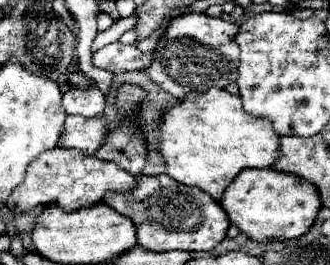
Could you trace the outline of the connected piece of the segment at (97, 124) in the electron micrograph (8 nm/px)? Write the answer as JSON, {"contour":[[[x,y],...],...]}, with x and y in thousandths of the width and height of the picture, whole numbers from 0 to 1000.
{"contour":[[[209,434],[197,449],[185,532],[173,540],[173,555],[227,555],[270,585],[288,585],[294,562],[318,540],[324,502],[330,502],[330,464],[312,434],[282,449]]]}

